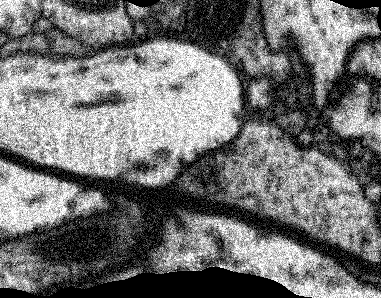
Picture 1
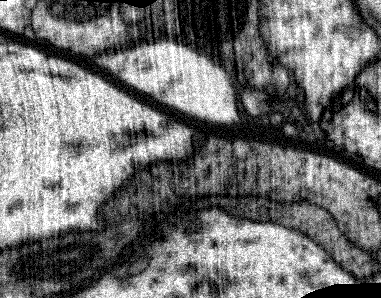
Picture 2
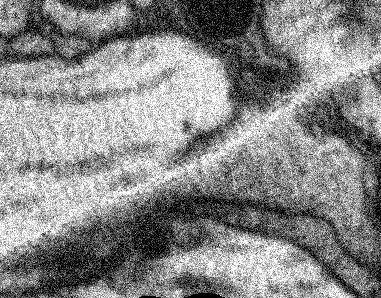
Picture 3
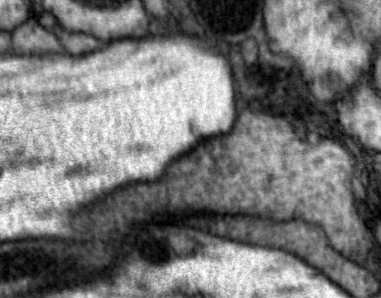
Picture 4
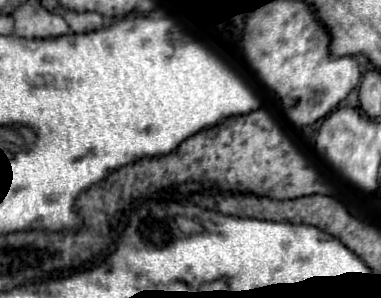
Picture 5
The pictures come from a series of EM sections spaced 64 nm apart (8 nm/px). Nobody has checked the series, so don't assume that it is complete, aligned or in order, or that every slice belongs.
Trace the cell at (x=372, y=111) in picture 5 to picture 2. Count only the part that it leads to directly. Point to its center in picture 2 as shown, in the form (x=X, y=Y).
(x=379, y=77)

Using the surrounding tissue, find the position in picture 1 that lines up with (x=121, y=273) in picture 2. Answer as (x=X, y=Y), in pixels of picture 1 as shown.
(x=129, y=270)

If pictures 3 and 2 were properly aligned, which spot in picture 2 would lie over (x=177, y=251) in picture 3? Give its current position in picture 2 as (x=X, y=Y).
(x=181, y=240)

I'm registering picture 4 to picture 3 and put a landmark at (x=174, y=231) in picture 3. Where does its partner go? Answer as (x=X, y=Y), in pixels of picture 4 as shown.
(x=172, y=243)

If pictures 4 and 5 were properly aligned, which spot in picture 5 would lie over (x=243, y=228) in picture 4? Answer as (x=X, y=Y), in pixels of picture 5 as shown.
(x=256, y=203)

